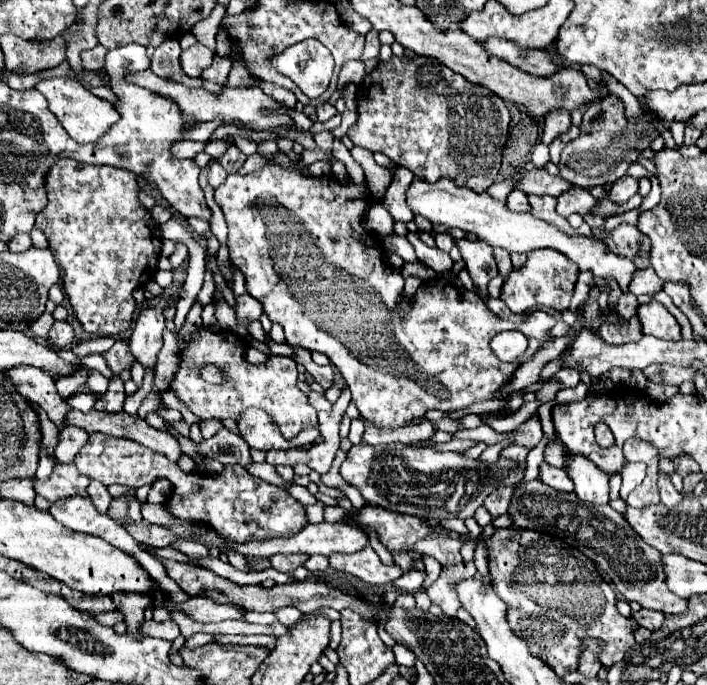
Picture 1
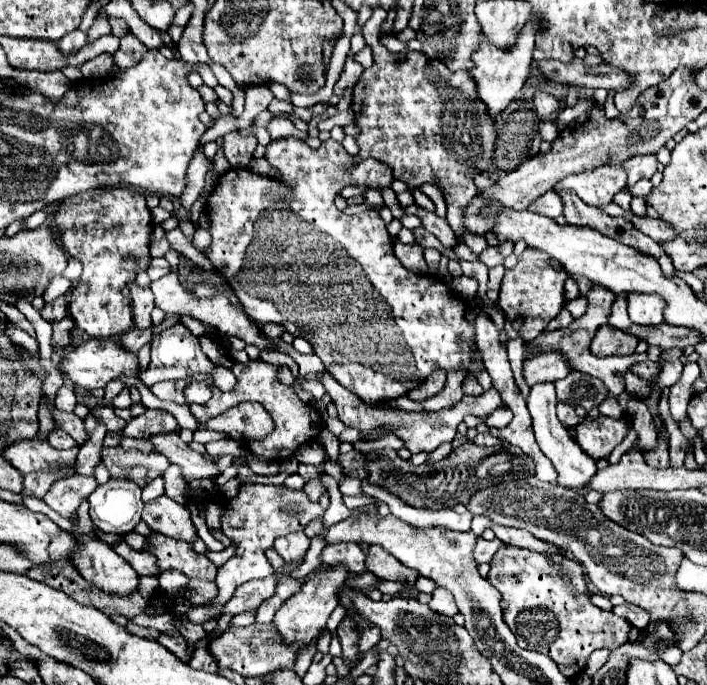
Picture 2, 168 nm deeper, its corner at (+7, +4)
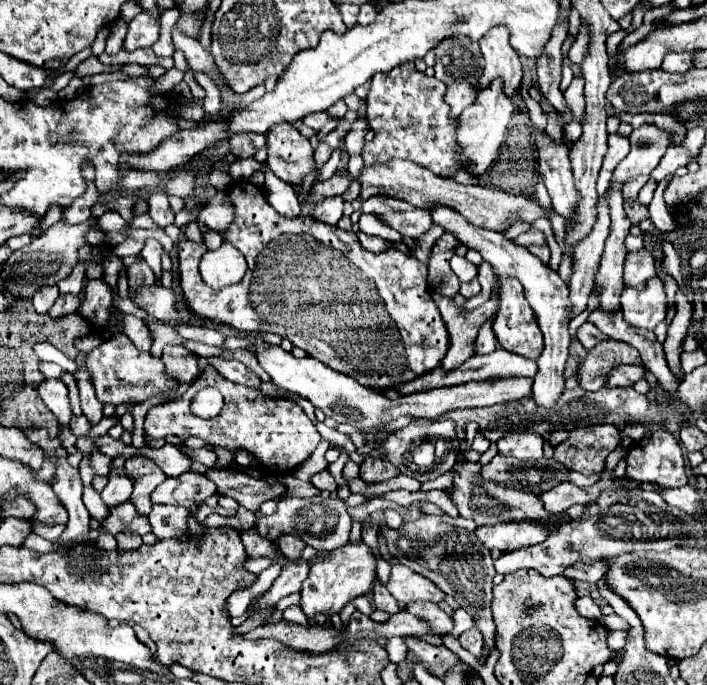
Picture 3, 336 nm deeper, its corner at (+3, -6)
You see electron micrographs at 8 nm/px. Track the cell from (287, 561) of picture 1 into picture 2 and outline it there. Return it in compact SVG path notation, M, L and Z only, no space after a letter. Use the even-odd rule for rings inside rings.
M298 531L298 533L290 533L286 537L278 537L274 541L274 551L286 561L286 563L300 563L304 561L306 553L310 547L310 539Z

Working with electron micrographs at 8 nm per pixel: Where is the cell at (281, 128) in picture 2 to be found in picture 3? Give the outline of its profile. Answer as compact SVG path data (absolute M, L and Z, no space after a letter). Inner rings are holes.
M240 133L230 139L230 151L234 157L252 157L260 147L264 147L264 135L250 135L250 133Z

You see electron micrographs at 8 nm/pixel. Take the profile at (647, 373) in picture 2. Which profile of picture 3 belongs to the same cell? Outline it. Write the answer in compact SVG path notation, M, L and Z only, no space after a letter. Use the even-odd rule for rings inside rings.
M636 365L616 367L614 371L610 371L610 379L606 379L604 387L632 387L642 377L644 377L642 367L636 367Z

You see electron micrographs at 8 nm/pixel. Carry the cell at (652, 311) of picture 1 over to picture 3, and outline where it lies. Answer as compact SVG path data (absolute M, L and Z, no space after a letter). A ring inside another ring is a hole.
M662 273L654 275L654 279L650 279L650 283L646 283L644 291L636 291L636 289L624 285L622 303L620 303L624 319L632 327L654 329L666 317L668 305L664 303L662 297L666 297Z

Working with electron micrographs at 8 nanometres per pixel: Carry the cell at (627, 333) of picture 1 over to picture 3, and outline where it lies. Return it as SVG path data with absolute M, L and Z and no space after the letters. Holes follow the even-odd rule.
M600 341L588 351L586 361L578 369L578 383L586 391L598 391L604 387L608 373L618 365L642 365L642 359L634 347L620 341Z

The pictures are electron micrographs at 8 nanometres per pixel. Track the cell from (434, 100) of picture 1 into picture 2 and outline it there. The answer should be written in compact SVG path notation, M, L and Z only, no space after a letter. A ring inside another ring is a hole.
M412 51L404 57L402 63L398 61L394 69L390 69L390 65L386 63L380 63L374 69L366 69L356 83L352 97L354 97L352 111L356 115L354 123L360 129L360 133L356 135L356 143L360 147L358 157L360 159L374 157L382 163L388 163L392 171L396 171L394 179L404 181L408 187L420 187L424 183L434 185L434 181L442 181L442 189L446 189L446 197L450 197L446 221L456 231L462 243L466 243L474 253L482 253L488 247L488 241L484 235L466 231L464 211L466 205L470 203L470 197L478 195L474 177L478 173L488 171L492 163L498 139L498 125L496 119L490 117L490 113L486 113L486 105L478 101L476 85L474 79L468 75L468 71L454 73L442 61L428 59L422 53Z

